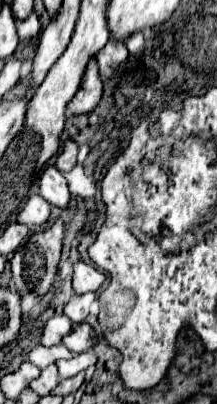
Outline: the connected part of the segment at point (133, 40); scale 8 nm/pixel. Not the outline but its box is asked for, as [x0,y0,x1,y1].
[125,32,145,54]

